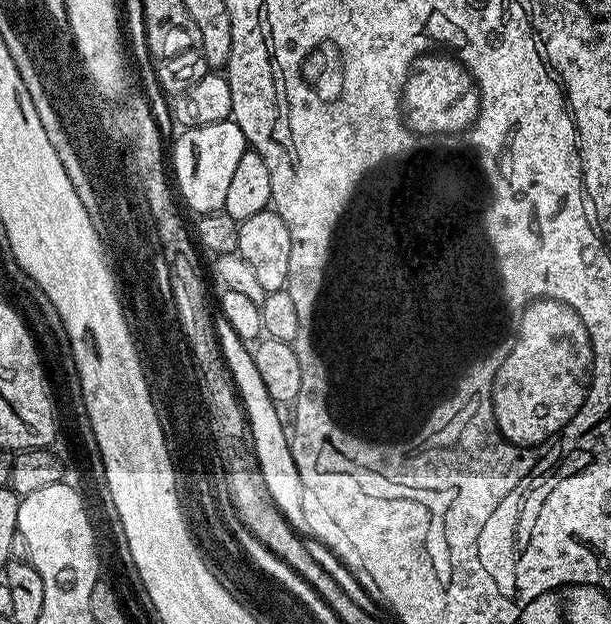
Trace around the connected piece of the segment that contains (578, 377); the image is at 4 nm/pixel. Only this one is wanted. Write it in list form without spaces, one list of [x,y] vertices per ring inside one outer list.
[[[534,298],[522,308],[515,344],[491,390],[495,424],[508,443],[517,447],[546,444],[581,409],[595,358],[590,342],[567,343],[567,318],[570,320],[572,315],[571,307],[556,299]]]

